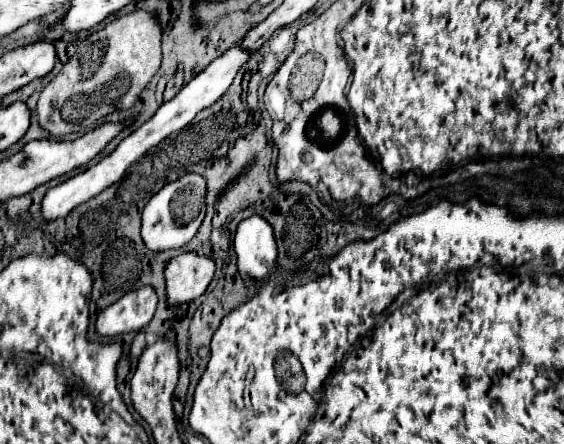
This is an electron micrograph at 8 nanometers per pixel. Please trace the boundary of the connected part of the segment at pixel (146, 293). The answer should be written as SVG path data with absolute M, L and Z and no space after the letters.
M152 286L130 290L130 294L124 294L120 300L100 312L96 332L100 336L118 336L130 330L140 330L152 320L156 302L158 294L152 290Z

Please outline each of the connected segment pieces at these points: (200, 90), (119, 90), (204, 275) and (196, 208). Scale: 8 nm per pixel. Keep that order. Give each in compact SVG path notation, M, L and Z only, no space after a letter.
M238 44L232 46L232 48L226 50L220 58L216 58L214 62L210 62L198 76L194 76L192 82L188 82L172 100L164 102L148 122L144 122L140 128L132 130L132 132L116 146L114 152L102 156L98 162L94 162L94 164L88 166L86 170L82 170L82 172L78 172L76 176L72 176L72 178L68 178L68 180L60 182L58 186L50 188L48 194L46 194L44 200L42 200L42 216L44 216L44 220L56 220L56 218L66 216L70 210L74 210L74 208L80 206L82 202L90 200L92 196L100 194L104 188L108 188L110 184L114 184L116 180L120 180L120 178L124 176L126 168L128 168L132 162L140 160L150 148L154 148L156 144L160 144L160 142L162 142L164 138L168 138L172 132L178 132L180 128L184 128L186 124L190 124L192 118L194 118L202 108L212 106L218 98L222 98L222 96L226 94L226 90L230 88L230 84L232 84L236 72L240 70L240 66L242 66L244 62L248 62L248 58L250 58L250 54L248 54L246 50L242 50Z
M134 10L90 34L76 46L74 56L44 86L38 98L38 122L52 136L82 136L94 124L116 112L128 110L158 72L162 62L162 30L152 14Z
M182 252L166 266L166 290L172 304L184 304L208 288L214 278L216 262L212 256L198 252Z
M186 172L174 182L166 182L142 212L142 238L150 250L174 250L194 238L206 216L206 178Z

